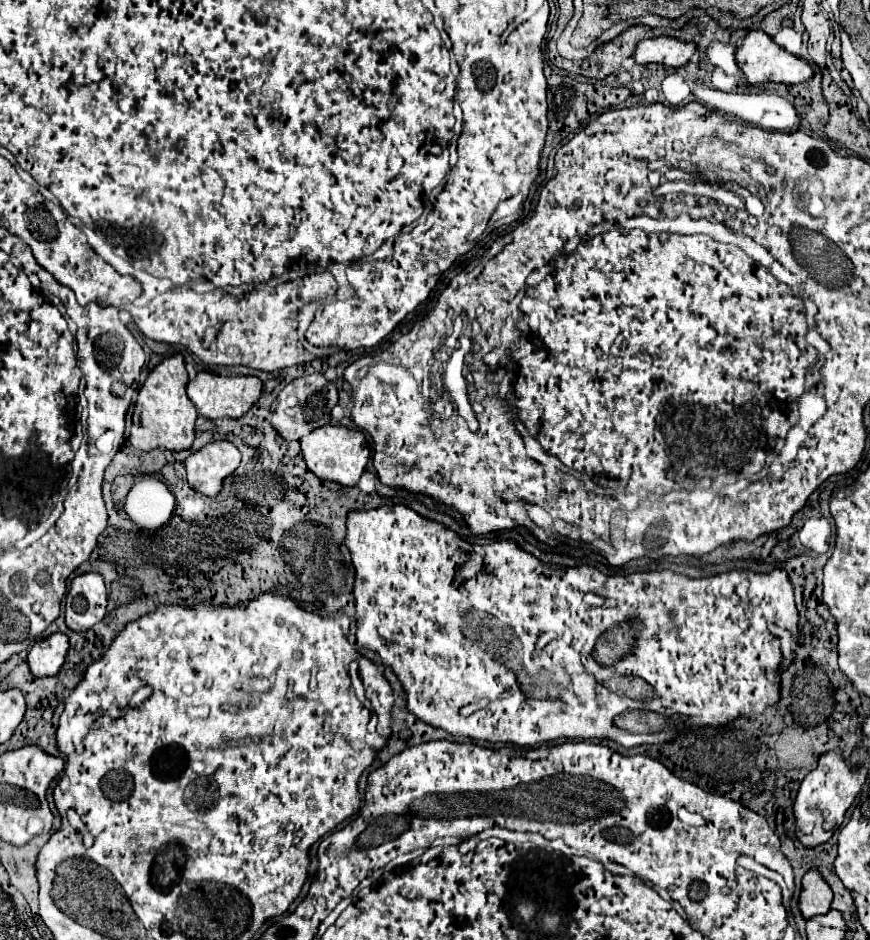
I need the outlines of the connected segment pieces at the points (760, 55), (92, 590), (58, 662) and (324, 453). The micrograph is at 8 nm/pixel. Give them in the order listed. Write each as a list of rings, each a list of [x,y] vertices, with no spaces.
[[[750,30],[748,32],[748,36],[744,38],[742,48],[736,50],[736,62],[742,68],[742,72],[744,72],[744,76],[746,76],[746,80],[750,84],[764,84],[764,82],[800,84],[800,82],[806,82],[806,80],[810,80],[814,76],[814,70],[812,70],[812,66],[806,60],[802,60],[802,58],[786,52],[784,48],[780,48],[762,30]]]
[[[88,572],[76,576],[66,594],[66,626],[74,632],[86,632],[106,614],[106,586],[100,574]]]
[[[60,632],[38,640],[28,652],[28,668],[34,676],[54,676],[64,664],[68,654],[68,638]]]
[[[344,426],[316,428],[316,430],[312,430],[312,434],[300,438],[300,446],[302,446],[304,462],[316,478],[336,482],[344,488],[352,488],[352,486],[358,484],[358,478],[364,472],[366,462],[370,460],[370,448],[366,444],[364,434],[348,430]]]

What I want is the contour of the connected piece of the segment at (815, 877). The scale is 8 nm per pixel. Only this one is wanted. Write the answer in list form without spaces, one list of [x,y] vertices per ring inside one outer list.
[[[810,870],[808,874],[804,874],[802,892],[800,892],[798,902],[800,902],[798,908],[800,908],[800,914],[804,916],[804,920],[826,914],[830,910],[832,890],[820,878],[820,874],[816,874],[816,870]]]

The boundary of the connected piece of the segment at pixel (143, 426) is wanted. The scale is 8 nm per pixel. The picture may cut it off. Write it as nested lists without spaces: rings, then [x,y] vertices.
[[[174,354],[164,358],[146,378],[146,382],[138,390],[134,414],[132,414],[132,430],[130,430],[130,444],[142,452],[164,448],[172,452],[188,450],[194,442],[194,422],[198,418],[196,406],[186,396],[188,372],[184,368],[182,354]]]

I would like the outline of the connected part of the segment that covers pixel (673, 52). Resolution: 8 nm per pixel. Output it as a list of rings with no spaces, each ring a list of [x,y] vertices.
[[[658,36],[652,40],[642,40],[636,44],[632,58],[636,64],[662,64],[668,68],[680,68],[696,52],[694,42],[680,42],[668,36]]]

